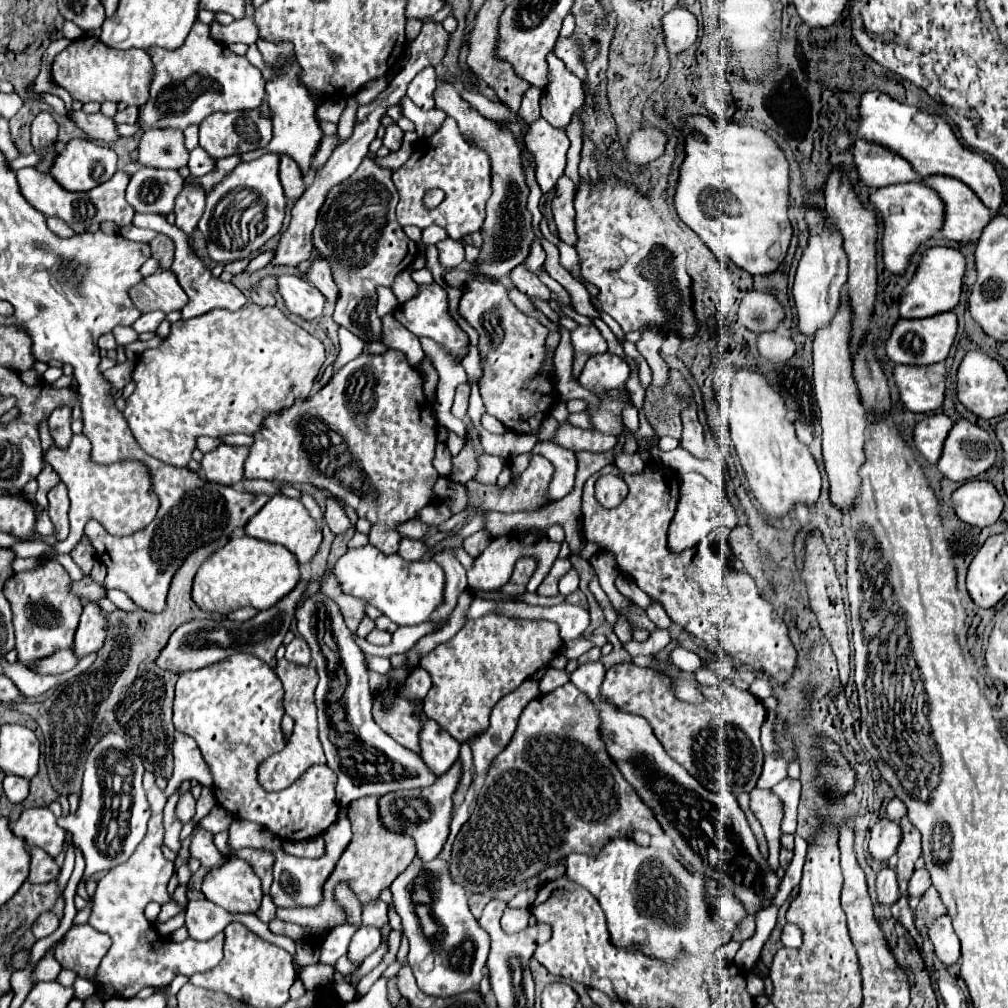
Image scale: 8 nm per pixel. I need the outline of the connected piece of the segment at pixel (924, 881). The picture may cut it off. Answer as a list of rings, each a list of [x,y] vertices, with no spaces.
[[[919,865],[919,867],[915,869],[911,881],[909,881],[909,887],[907,887],[907,897],[909,897],[909,901],[919,899],[919,897],[929,889],[929,887],[931,887],[931,879],[929,879],[925,867]]]

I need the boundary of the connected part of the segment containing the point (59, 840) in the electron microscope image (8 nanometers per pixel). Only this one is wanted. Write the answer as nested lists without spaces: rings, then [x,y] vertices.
[[[47,807],[25,809],[19,821],[13,827],[13,833],[21,837],[27,845],[37,845],[47,851],[51,857],[63,851],[65,829],[61,829],[55,821],[55,815]]]

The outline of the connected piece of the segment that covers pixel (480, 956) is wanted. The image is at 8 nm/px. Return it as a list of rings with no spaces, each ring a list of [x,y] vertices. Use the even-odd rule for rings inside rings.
[[[415,859],[413,865],[407,867],[393,881],[391,891],[395,909],[403,923],[403,933],[409,941],[407,965],[413,969],[419,989],[433,997],[455,997],[467,991],[477,991],[485,975],[489,941],[487,933],[479,929],[477,919],[467,907],[465,889],[451,881],[447,865],[441,859],[435,859],[427,865],[419,865],[419,861]],[[423,903],[427,903],[431,919],[439,925],[439,929],[431,937],[425,937],[417,917],[417,907]]]

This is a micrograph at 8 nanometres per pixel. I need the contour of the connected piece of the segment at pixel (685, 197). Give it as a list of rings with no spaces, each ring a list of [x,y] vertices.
[[[689,115],[687,149],[685,149],[685,159],[679,167],[679,179],[677,179],[677,187],[675,187],[673,205],[675,205],[679,219],[689,229],[693,229],[715,255],[725,255],[737,267],[745,269],[751,275],[765,275],[765,273],[775,271],[787,253],[787,247],[783,247],[781,253],[773,255],[769,251],[769,247],[779,241],[781,223],[787,221],[789,163],[787,163],[783,151],[777,147],[777,143],[759,129],[729,122],[723,134],[724,140],[721,140],[715,123],[709,117]]]

